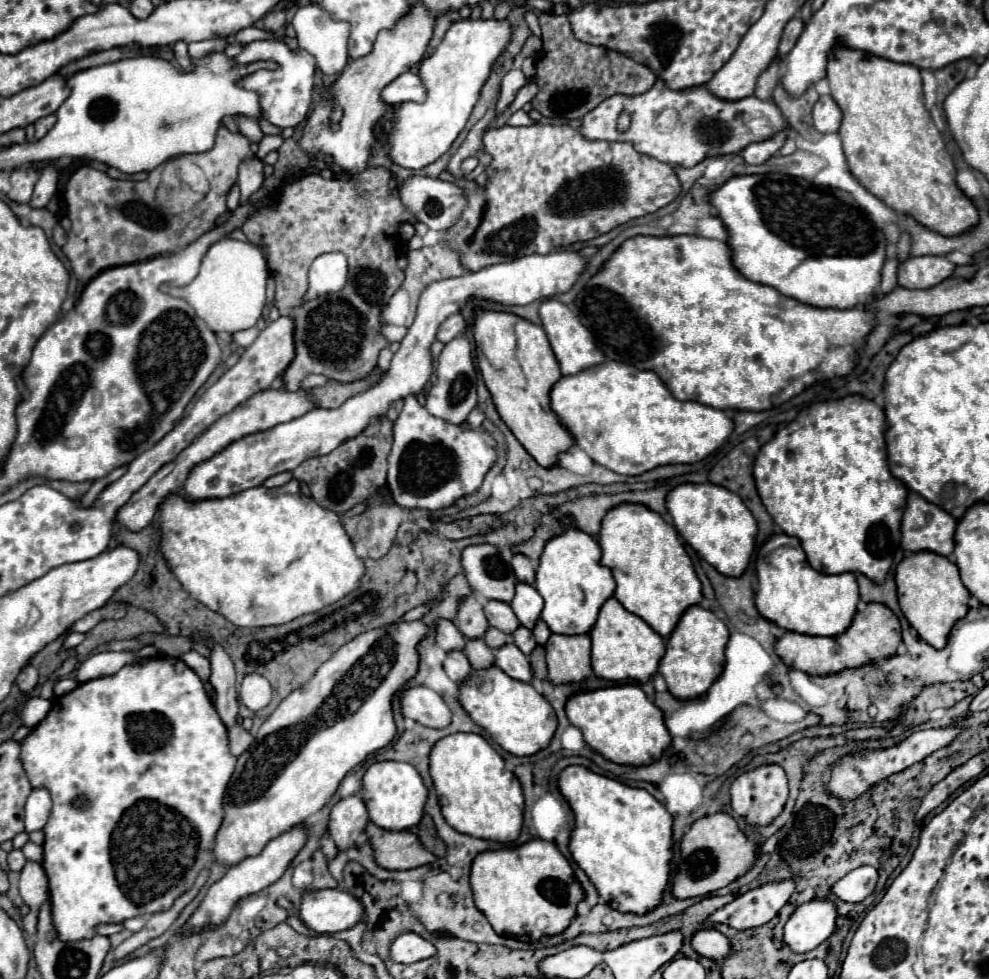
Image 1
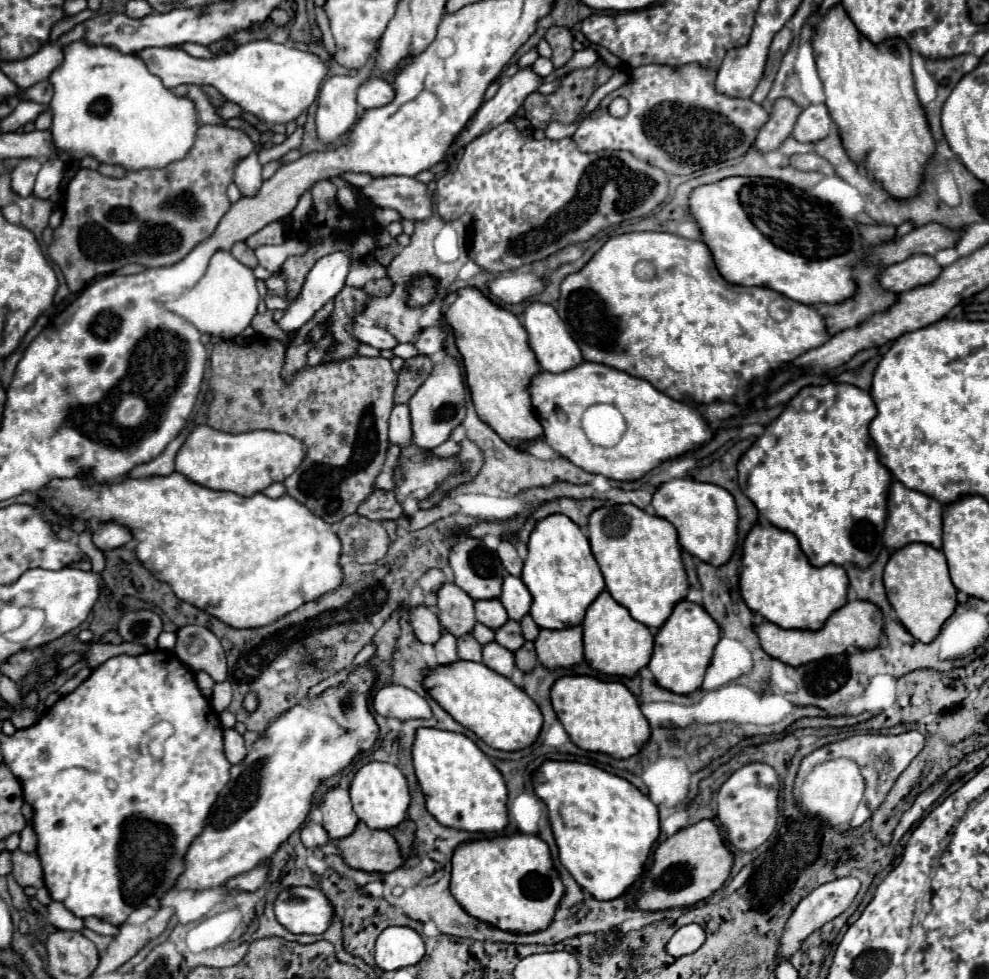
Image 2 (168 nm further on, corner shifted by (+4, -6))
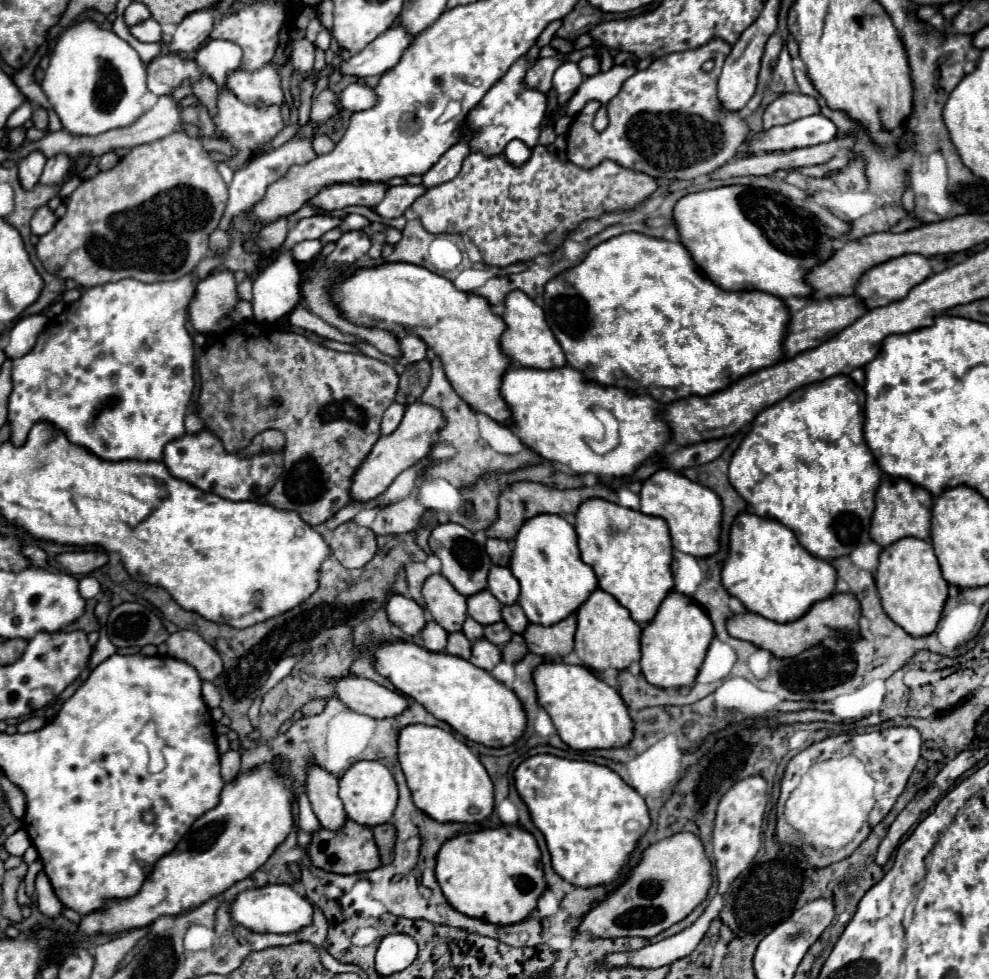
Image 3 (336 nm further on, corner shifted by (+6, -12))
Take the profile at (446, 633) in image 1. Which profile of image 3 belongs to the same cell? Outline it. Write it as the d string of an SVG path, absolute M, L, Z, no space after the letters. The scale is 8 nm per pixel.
M392 594L388 598L386 614L388 614L390 622L396 624L406 634L406 638L416 636L426 624L424 608L402 594Z

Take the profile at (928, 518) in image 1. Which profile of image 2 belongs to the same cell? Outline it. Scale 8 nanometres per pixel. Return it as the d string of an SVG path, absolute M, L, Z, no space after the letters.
M894 480L888 496L888 524L884 530L884 544L890 550L900 550L908 544L922 542L936 550L942 548L942 504L922 492L906 488L902 482Z

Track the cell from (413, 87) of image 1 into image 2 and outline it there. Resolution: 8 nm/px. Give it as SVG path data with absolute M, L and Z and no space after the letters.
M368 78L358 88L358 104L362 104L366 110L386 106L386 102L394 100L394 86L390 82L380 78Z

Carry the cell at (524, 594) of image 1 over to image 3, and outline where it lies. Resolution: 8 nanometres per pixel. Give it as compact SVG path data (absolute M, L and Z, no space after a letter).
M492 566L488 572L488 590L500 600L500 604L514 604L520 596L520 584L512 576L508 566Z

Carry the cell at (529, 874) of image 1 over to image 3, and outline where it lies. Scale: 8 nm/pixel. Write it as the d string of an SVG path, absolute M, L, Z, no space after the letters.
M514 824L482 828L444 840L436 854L436 880L458 912L500 926L522 922L546 890L536 838Z

